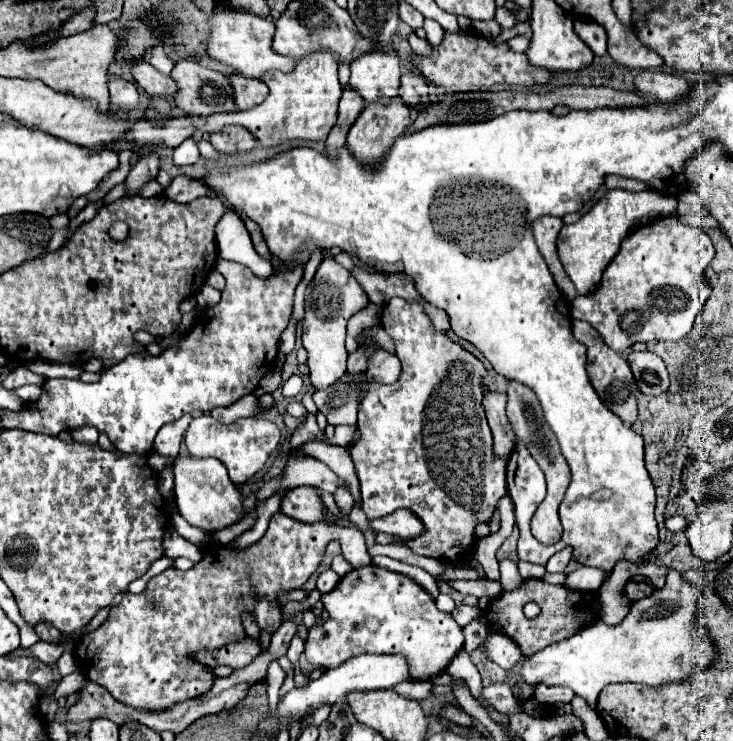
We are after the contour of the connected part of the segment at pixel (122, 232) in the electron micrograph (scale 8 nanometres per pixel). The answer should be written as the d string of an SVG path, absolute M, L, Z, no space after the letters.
M113 222L109 228L109 236L115 242L123 242L127 238L127 224L125 222Z

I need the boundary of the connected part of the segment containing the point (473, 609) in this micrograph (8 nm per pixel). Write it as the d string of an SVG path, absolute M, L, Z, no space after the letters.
M461 604L459 608L455 608L451 614L453 614L453 618L455 618L455 622L457 624L461 624L461 626L465 626L465 624L469 624L475 616L479 616L479 606L467 606L467 604Z

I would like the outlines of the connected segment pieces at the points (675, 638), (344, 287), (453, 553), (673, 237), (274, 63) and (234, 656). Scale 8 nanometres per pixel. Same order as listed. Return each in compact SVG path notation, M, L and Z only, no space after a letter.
M671 570L667 584L649 598L637 600L621 624L607 626L599 620L577 632L577 636L549 644L533 656L527 656L521 664L521 680L531 686L567 686L592 705L599 692L611 682L661 686L673 680L685 680L715 660L715 648L699 624L699 600L701 592L681 580L677 570Z
M325 258L305 292L305 318L302 320L303 347L309 352L309 378L315 390L323 390L337 382L347 370L348 353L345 352L345 328L353 314L361 312L369 304L365 290L359 286L355 276L347 272L333 258Z
M391 298L387 302L387 306L383 308L383 316L381 316L381 326L385 328L385 332L391 336L393 344L395 344L395 356L401 360L401 366L403 366L403 372L399 376L399 380L395 384L381 384L381 382L371 382L361 404L359 404L359 432L361 432L361 438L349 448L349 454L353 458L353 464L355 464L355 472L359 476L359 482L361 482L361 498L363 498L363 512L367 514L367 518L379 518L379 516L387 516L399 508L407 508L411 512L415 512L423 526L425 526L425 532L413 540L407 540L405 544L417 552L417 554L423 554L423 556L431 556L431 558L439 558L439 560L449 560L449 562L465 562L471 554L473 554L473 544L475 544L475 538L473 538L473 530L475 530L475 524L479 522L487 522L491 518L491 514L495 512L497 508L497 502L501 496L507 494L507 484L505 484L505 466L507 466L507 460L495 460L493 456L493 440L491 440L491 430L487 426L487 418L485 418L485 410L483 410L483 384L489 376L489 372L485 370L483 362L477 360L471 352L467 352L463 346L459 346L457 342L453 342L445 332L437 332L431 324L431 320L427 318L427 314L423 312L421 304L411 304L411 302L405 302L401 298Z
M673 214L673 216L659 218L653 224L633 230L623 240L619 254L605 268L603 278L595 288L595 292L573 300L571 316L577 320L589 322L597 332L601 332L601 338L605 340L605 344L617 352L623 352L633 342L649 342L649 340L677 342L691 332L695 316L705 306L711 294L711 286L705 278L705 268L711 262L713 254L715 254L715 248L709 236L703 230L685 222L683 216Z
M215 12L209 20L209 36L207 36L207 54L213 60L219 60L239 74L249 78L261 78L269 70L291 72L295 60L287 56L279 56L271 50L271 40L275 34L275 26L271 18L261 18L243 12Z
M247 638L247 640L243 640L243 642L233 642L233 644L229 644L227 648L221 648L221 650L217 650L217 652L213 652L213 650L207 652L207 650L203 650L203 652L199 652L195 658L197 658L199 662L203 662L203 664L211 664L211 666L221 666L221 664L225 664L225 666L231 666L231 668L235 670L235 668L245 668L247 664L251 664L251 660L253 660L259 652L261 652L259 642Z

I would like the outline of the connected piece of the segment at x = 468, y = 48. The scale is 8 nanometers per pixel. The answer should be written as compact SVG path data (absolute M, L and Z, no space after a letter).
M471 30L459 34L445 32L443 42L437 48L433 48L433 54L429 58L415 56L413 64L427 80L431 80L437 86L443 86L447 92L489 90L495 84L531 86L531 84L545 84L551 78L551 74L545 68L531 66L525 54L509 50L507 44L495 46Z

